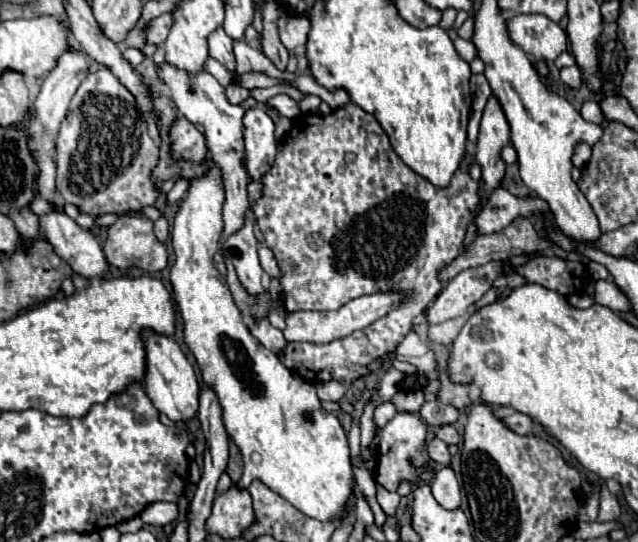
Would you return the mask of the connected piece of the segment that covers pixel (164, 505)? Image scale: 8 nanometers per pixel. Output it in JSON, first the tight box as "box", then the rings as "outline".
{"box":[141,502,179,526],"outline":[[[155,502],[155,504],[149,504],[141,512],[141,520],[145,524],[153,524],[153,526],[167,526],[167,524],[175,522],[177,518],[179,518],[177,502]]]}

